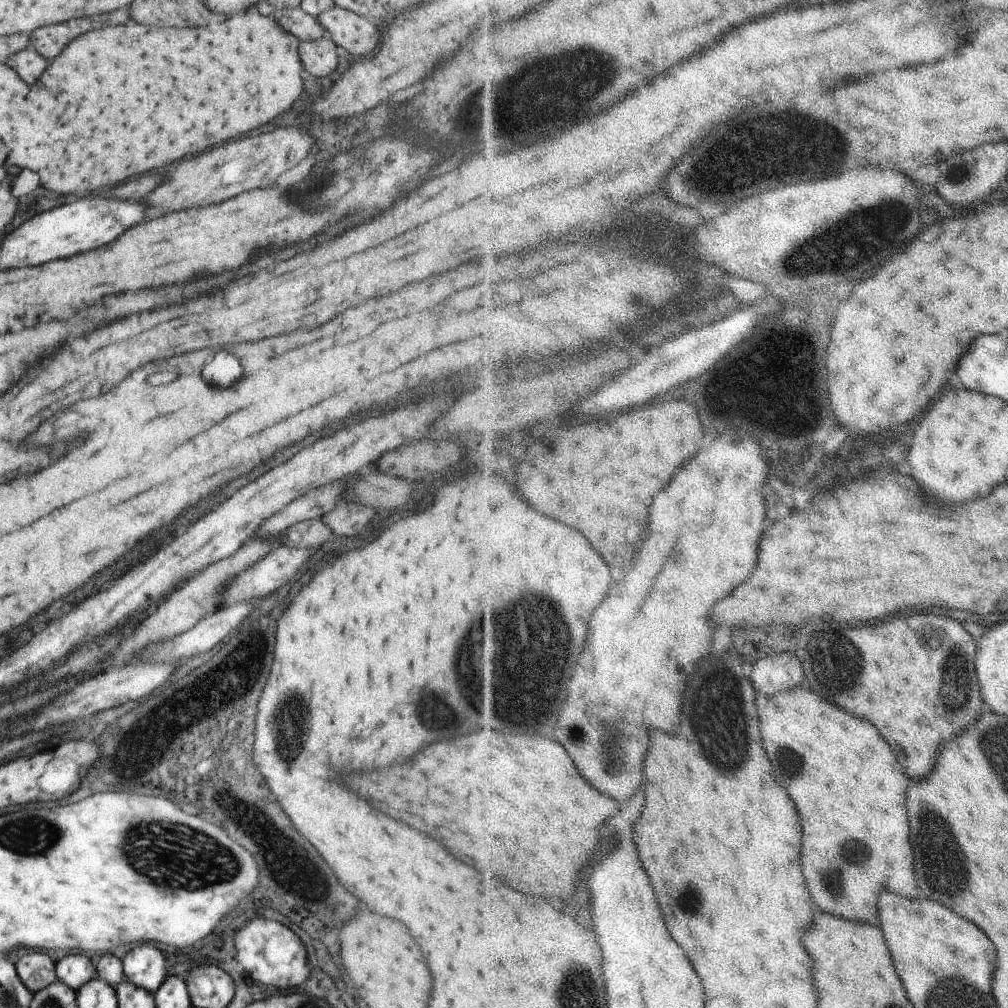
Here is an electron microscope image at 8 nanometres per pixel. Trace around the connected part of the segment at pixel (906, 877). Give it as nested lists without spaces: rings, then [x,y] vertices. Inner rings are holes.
[[[805,684],[768,699],[761,721],[766,748],[770,748],[778,780],[794,792],[798,808],[802,808],[806,828],[802,860],[818,906],[824,912],[838,912],[838,916],[846,916],[850,920],[876,922],[880,914],[878,898],[886,888],[918,898],[920,886],[914,866],[916,858],[910,840],[912,832],[908,816],[908,788],[912,786],[912,778],[906,774],[906,768],[876,724],[850,714]]]

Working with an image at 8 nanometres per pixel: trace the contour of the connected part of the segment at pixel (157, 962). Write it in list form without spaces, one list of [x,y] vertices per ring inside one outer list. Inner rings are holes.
[[[138,944],[121,960],[126,981],[155,993],[166,978],[166,960],[150,944]]]

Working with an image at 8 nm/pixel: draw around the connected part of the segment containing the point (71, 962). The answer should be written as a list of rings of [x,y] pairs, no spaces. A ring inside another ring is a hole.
[[[70,954],[55,964],[58,980],[77,991],[86,981],[96,977],[95,966],[84,954]]]

